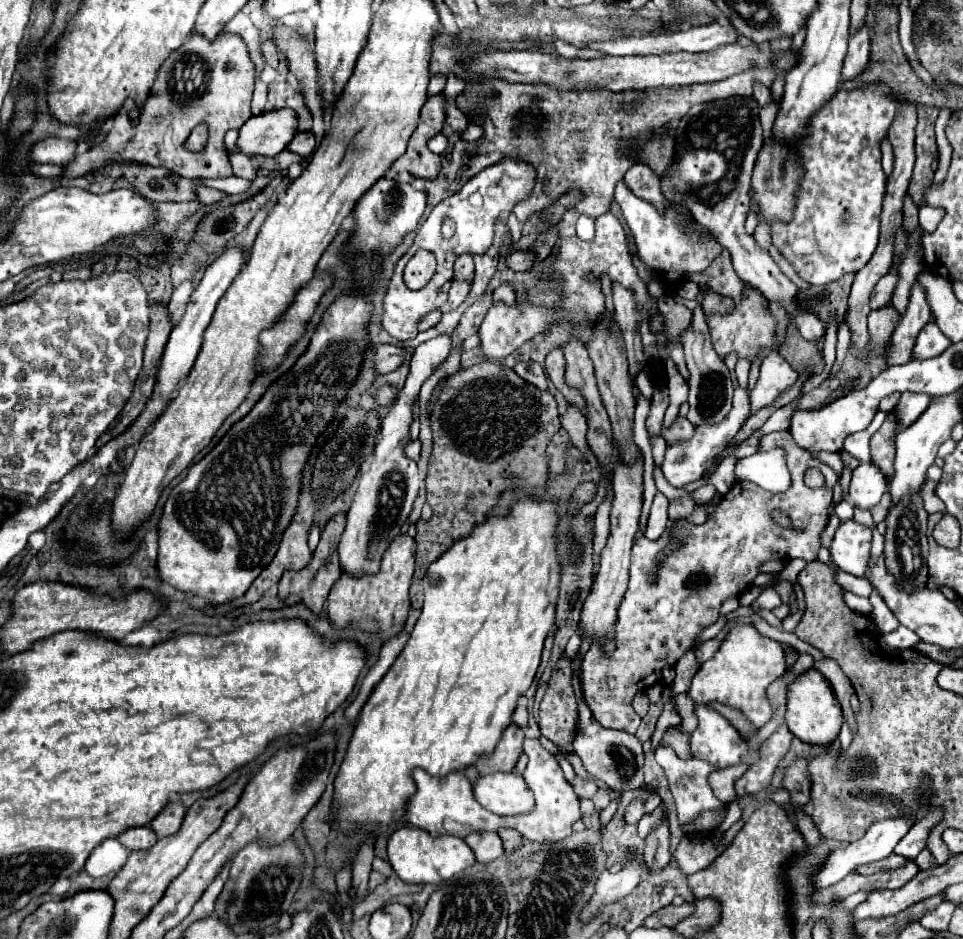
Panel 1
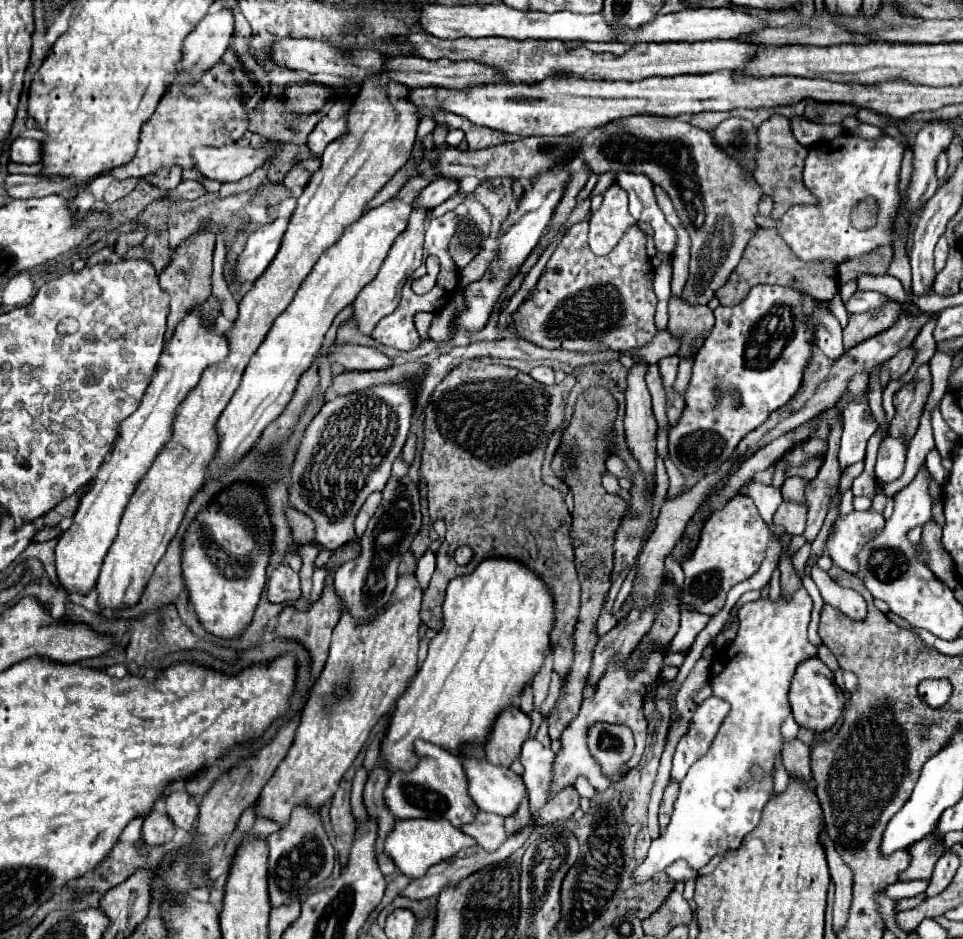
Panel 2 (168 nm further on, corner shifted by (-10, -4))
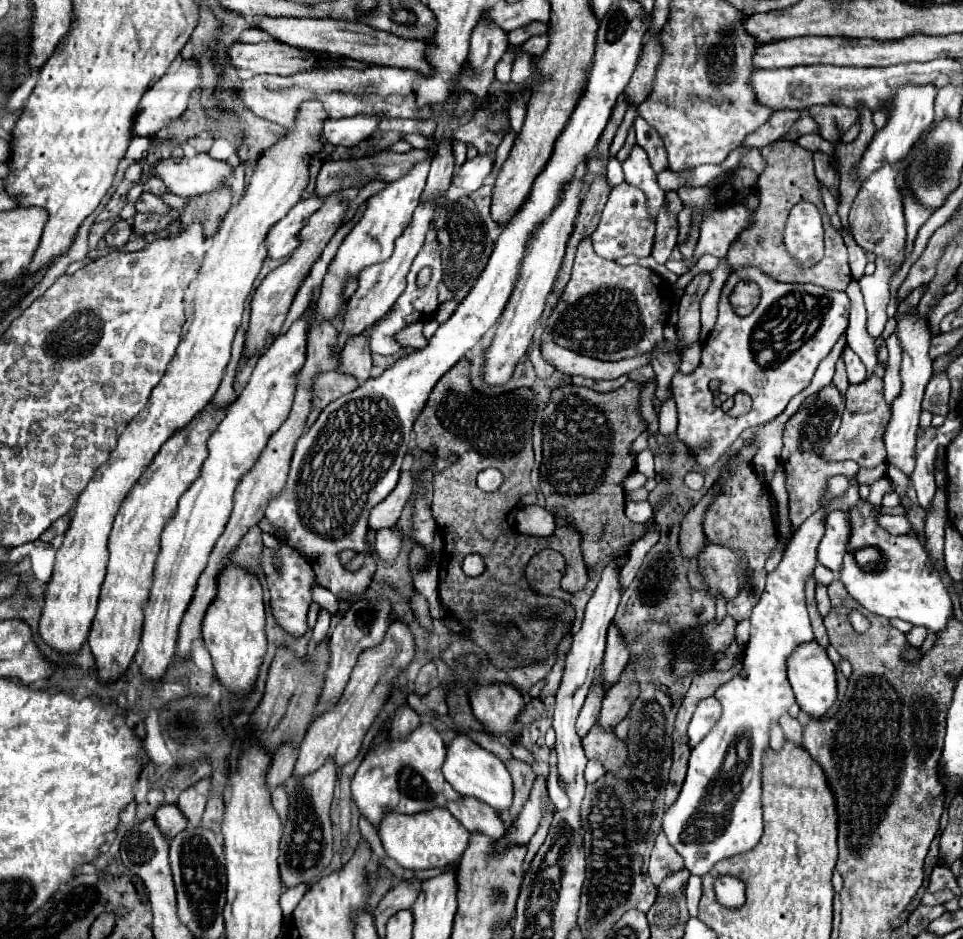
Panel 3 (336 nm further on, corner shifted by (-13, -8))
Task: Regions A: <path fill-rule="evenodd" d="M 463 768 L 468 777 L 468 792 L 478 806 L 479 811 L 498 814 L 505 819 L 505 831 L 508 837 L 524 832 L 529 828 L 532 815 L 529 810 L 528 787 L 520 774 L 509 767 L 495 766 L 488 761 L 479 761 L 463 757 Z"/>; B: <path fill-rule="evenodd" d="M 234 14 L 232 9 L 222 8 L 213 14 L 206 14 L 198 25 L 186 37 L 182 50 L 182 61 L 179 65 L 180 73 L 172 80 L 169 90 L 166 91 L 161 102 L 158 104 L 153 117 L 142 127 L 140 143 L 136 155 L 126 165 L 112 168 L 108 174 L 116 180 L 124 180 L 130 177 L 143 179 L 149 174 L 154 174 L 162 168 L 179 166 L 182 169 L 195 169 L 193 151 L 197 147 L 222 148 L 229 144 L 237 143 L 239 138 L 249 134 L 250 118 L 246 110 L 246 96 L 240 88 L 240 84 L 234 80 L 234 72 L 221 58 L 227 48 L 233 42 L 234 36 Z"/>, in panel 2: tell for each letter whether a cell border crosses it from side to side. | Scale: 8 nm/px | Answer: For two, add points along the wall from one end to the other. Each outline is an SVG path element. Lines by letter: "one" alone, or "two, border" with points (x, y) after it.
A: two, border (527, 797), (520, 803), (512, 815), (504, 818)
B: two, border (220, 61), (218, 60), (211, 65), (197, 78), (186, 70), (180, 72)

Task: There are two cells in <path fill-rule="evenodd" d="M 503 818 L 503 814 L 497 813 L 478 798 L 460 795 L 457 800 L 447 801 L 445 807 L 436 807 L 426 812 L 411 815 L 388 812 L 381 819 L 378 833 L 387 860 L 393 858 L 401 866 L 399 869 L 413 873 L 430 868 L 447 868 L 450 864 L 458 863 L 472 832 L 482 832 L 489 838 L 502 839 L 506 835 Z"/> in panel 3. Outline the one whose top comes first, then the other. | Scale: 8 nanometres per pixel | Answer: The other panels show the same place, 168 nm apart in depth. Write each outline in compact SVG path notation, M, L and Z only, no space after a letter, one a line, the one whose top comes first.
M460 795L457 800L447 801L444 808L470 833L482 832L498 840L506 835L503 814L497 813L478 798Z
M444 807L411 815L388 812L381 819L378 833L387 860L393 858L401 866L399 869L411 873L430 868L447 868L450 864L458 863L472 835Z

